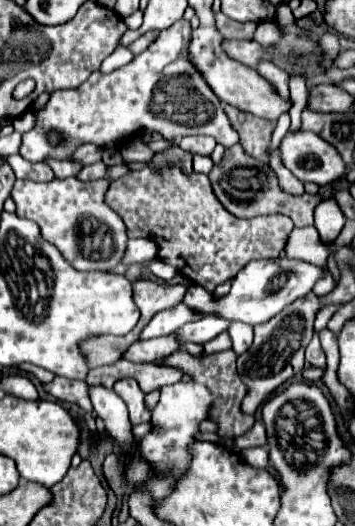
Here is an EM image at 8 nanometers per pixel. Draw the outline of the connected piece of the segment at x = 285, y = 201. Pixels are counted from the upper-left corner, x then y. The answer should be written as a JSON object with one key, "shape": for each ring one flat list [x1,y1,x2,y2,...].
{"shape":[[239,144,225,150,219,164,213,166,209,172,211,188,219,202,237,218,253,218,261,214,285,214,293,220,295,226,311,226,313,224,313,210,319,204,321,196,315,194,303,194,303,196,287,196,285,192,279,192,279,184,275,180,275,174,263,160,255,160,239,148]]}

